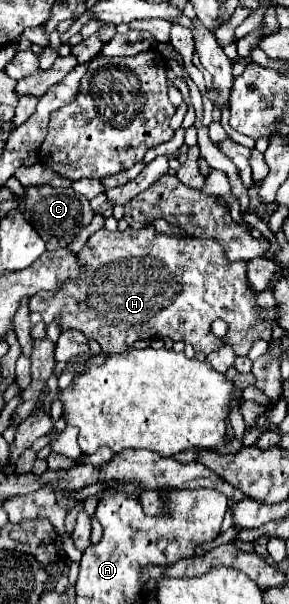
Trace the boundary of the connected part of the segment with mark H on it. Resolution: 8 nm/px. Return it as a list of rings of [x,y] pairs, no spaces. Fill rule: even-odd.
[[[106,227],[98,229],[84,249],[78,253],[80,263],[86,271],[70,281],[64,289],[54,293],[36,293],[28,307],[32,313],[40,313],[44,323],[58,323],[62,331],[82,331],[88,339],[96,339],[102,345],[104,353],[122,353],[124,345],[132,345],[138,339],[154,339],[154,337],[170,337],[174,341],[182,341],[192,345],[198,353],[212,353],[222,343],[230,343],[236,355],[248,355],[254,341],[270,341],[272,339],[272,319],[258,317],[258,291],[250,287],[246,277],[246,261],[230,261],[224,253],[224,247],[216,239],[180,239],[168,237],[152,227],[126,231],[108,231]],[[214,319],[224,319],[228,323],[228,333],[224,339],[218,339],[210,331],[210,323]]]

